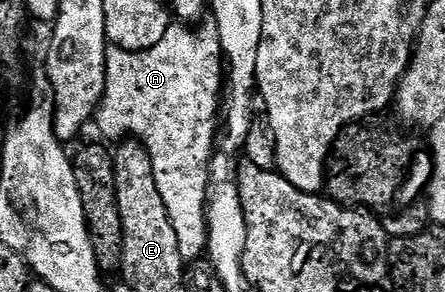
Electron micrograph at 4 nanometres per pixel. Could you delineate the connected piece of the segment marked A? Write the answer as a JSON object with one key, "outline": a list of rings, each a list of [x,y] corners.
{"outline":[[[203,20],[194,28],[171,23],[164,39],[160,39],[156,47],[145,49],[142,53],[129,53],[127,49],[116,48],[107,52],[106,89],[96,110],[98,129],[106,137],[122,139],[129,135],[141,141],[146,148],[148,159],[152,161],[156,191],[160,191],[160,199],[164,199],[172,231],[176,231],[176,243],[180,243],[180,255],[186,263],[199,260],[207,252],[206,198],[212,179],[210,152],[213,154],[216,149],[216,130],[220,125],[220,98],[223,93],[224,62],[218,29],[213,20]]]}

